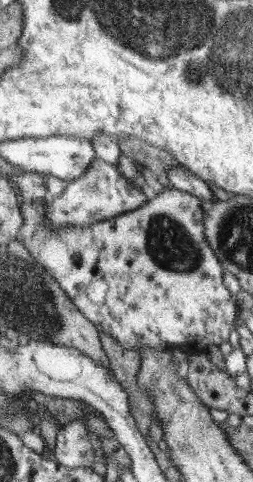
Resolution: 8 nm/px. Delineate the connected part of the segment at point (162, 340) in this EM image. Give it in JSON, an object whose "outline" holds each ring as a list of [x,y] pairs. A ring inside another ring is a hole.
{"outline":[[[168,186],[155,195],[151,195],[142,206],[136,210],[131,210],[119,216],[95,222],[91,226],[81,226],[81,228],[57,228],[53,230],[45,229],[43,226],[44,215],[46,211],[41,206],[33,206],[33,211],[28,211],[25,215],[25,224],[21,229],[18,240],[29,247],[29,254],[37,260],[56,279],[60,286],[68,293],[68,297],[76,304],[77,310],[90,319],[98,328],[107,334],[111,334],[119,345],[127,350],[143,350],[144,348],[153,348],[154,350],[166,350],[170,347],[182,347],[188,352],[206,351],[209,346],[220,346],[223,342],[229,340],[231,329],[233,329],[233,320],[237,316],[237,304],[231,298],[231,290],[223,284],[223,268],[221,261],[217,258],[216,251],[209,245],[205,238],[204,221],[205,211],[202,207],[202,200],[194,194],[179,190],[173,186]]]}

